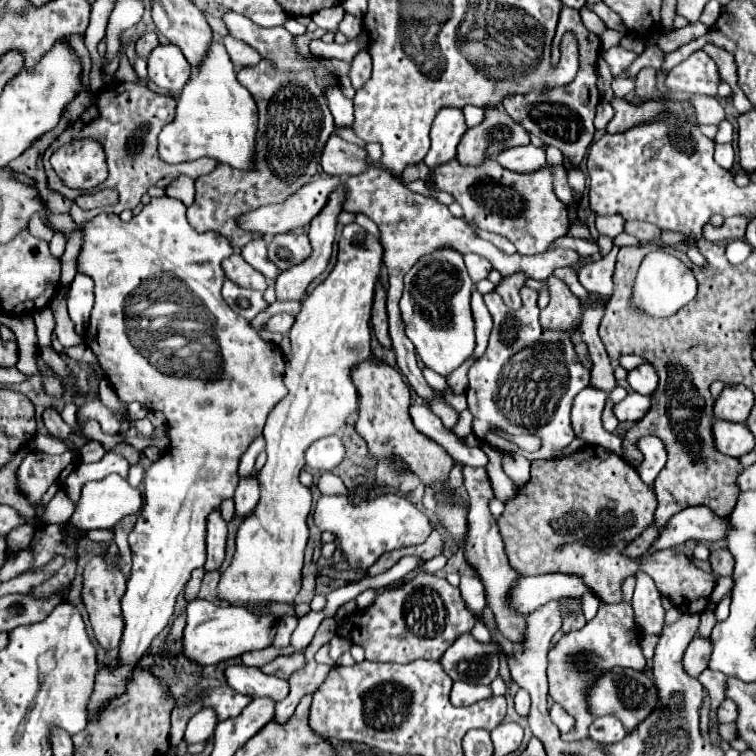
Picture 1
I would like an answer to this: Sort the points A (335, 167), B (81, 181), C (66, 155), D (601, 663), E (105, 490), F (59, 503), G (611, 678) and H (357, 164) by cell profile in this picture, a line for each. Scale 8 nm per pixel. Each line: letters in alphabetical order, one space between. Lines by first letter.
A H
B C
D
E
F
G

